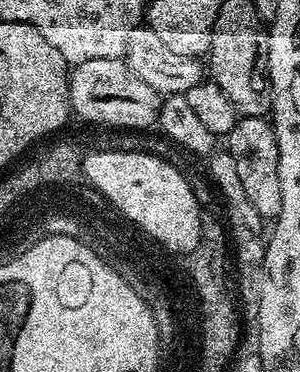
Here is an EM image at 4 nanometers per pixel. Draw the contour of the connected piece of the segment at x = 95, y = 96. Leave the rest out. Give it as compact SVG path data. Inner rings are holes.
M123 58L109 60L85 60L70 71L67 79L69 96L74 117L96 122L99 128L122 128L131 131L146 131L146 126L154 127L159 117L161 95Z

